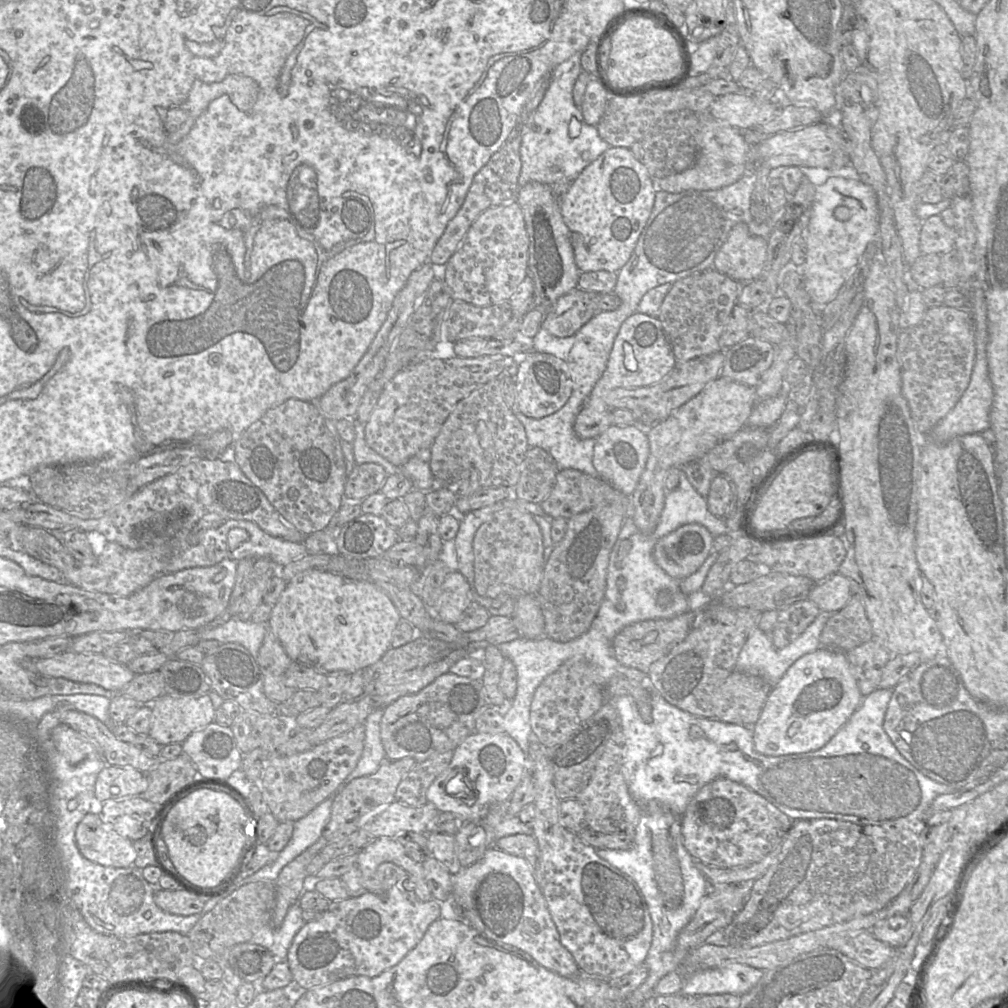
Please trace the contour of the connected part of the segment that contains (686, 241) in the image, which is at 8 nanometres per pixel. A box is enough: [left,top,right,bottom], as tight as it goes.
[613,172,773,318]

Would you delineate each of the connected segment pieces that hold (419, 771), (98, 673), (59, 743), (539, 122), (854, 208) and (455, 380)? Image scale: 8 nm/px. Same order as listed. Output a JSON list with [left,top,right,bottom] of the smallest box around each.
[[395,751,453,807],[35,650,135,692],[52,723,99,764],[515,65,610,187],[802,176,879,316],[365,356,514,466]]

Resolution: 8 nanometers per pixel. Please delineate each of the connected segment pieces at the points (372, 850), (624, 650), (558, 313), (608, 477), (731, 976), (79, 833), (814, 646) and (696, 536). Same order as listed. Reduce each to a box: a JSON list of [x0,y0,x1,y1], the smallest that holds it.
[[357,837,433,901],[613,611,699,674],[542,288,598,338],[593,424,649,496],[679,963,763,996],[75,814,137,867],[735,612,833,687],[653,524,713,580]]

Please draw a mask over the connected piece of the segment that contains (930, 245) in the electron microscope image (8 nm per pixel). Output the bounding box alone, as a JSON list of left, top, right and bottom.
[919,215,957,255]

